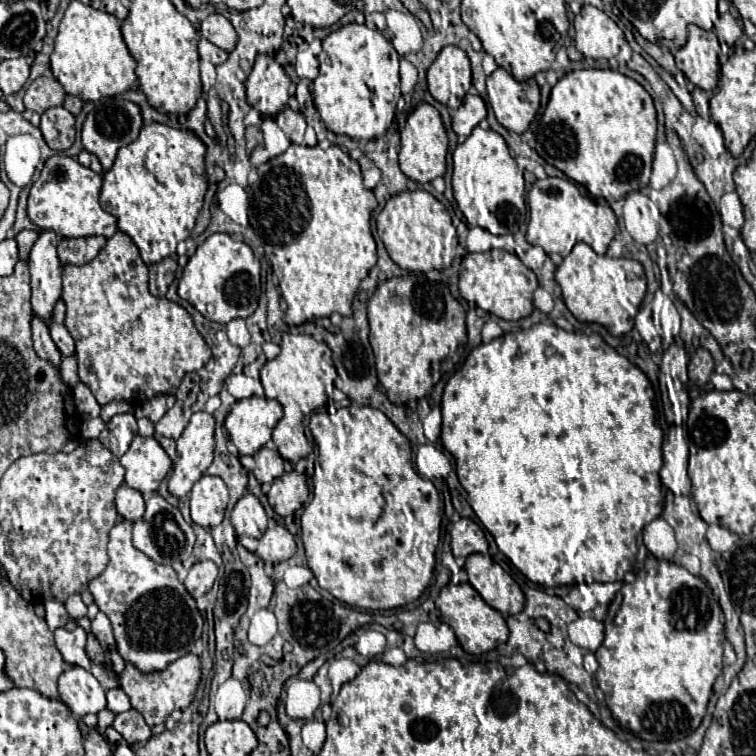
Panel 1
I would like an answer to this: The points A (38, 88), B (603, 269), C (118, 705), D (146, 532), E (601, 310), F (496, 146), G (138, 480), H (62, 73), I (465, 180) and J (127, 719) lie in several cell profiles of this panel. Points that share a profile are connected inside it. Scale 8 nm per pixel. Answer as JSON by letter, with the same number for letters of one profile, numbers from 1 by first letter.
{"A":1,"B":2,"C":3,"D":4,"E":2,"F":5,"G":6,"H":7,"I":5,"J":8}

